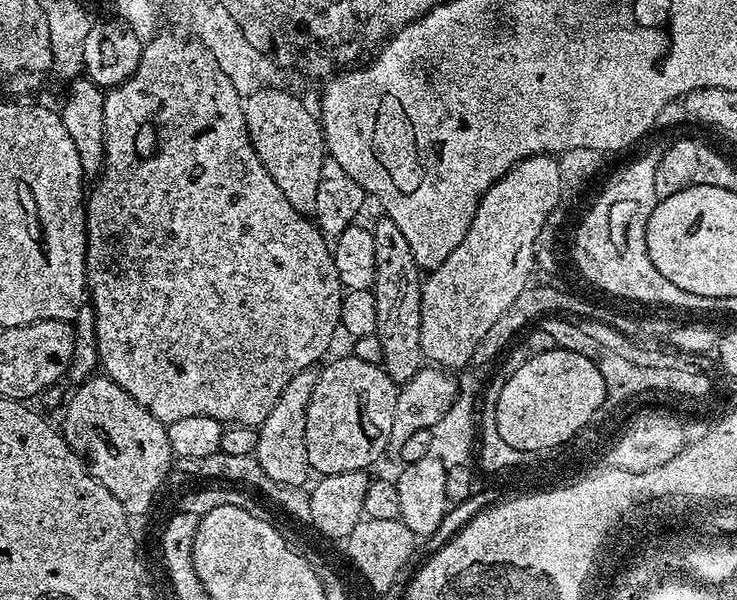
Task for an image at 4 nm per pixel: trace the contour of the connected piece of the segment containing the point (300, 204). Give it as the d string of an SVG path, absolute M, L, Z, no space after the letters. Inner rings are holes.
M267 86L243 97L246 130L262 166L274 178L278 190L286 194L286 202L305 214L316 211L319 184L326 161L324 130L317 113L312 112L296 96L280 88Z

